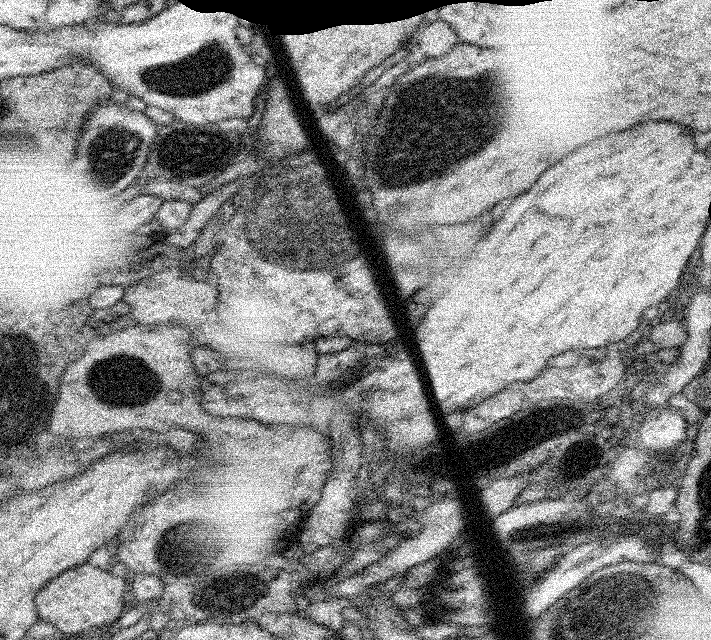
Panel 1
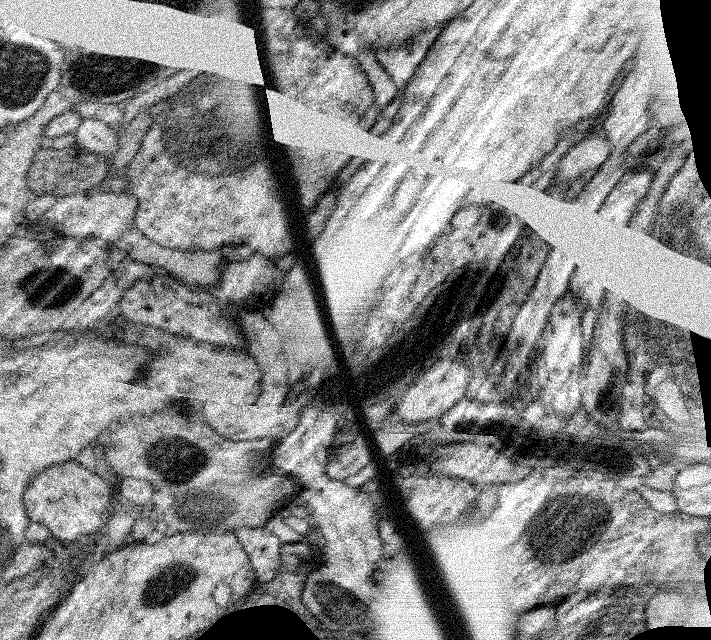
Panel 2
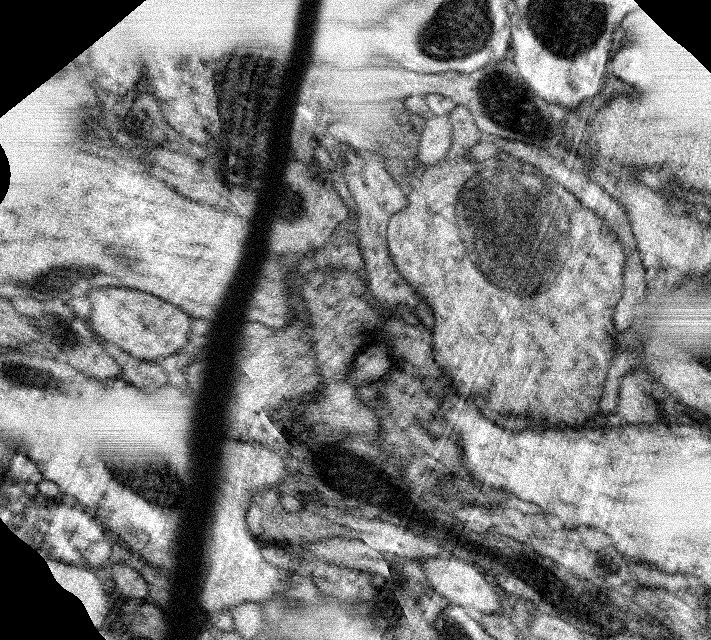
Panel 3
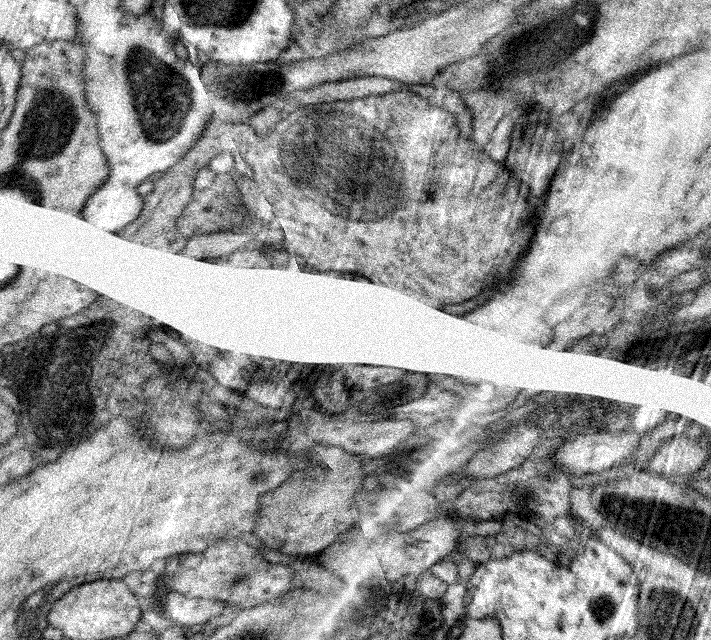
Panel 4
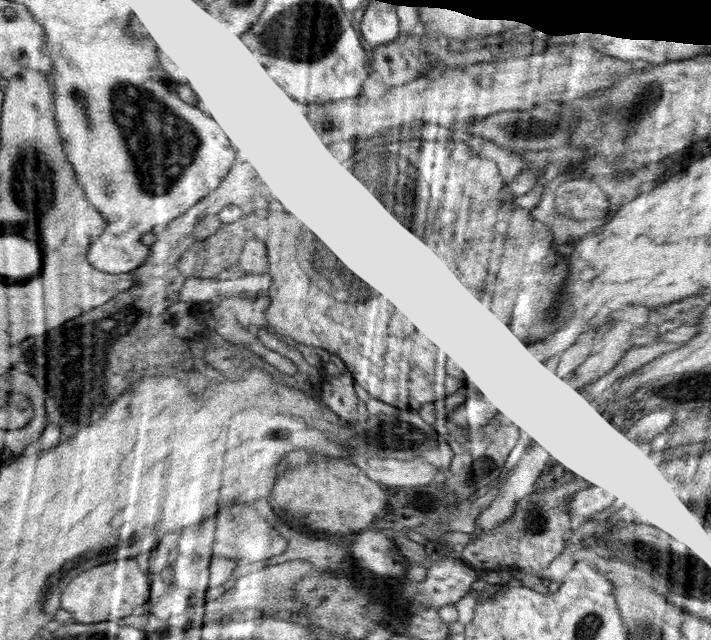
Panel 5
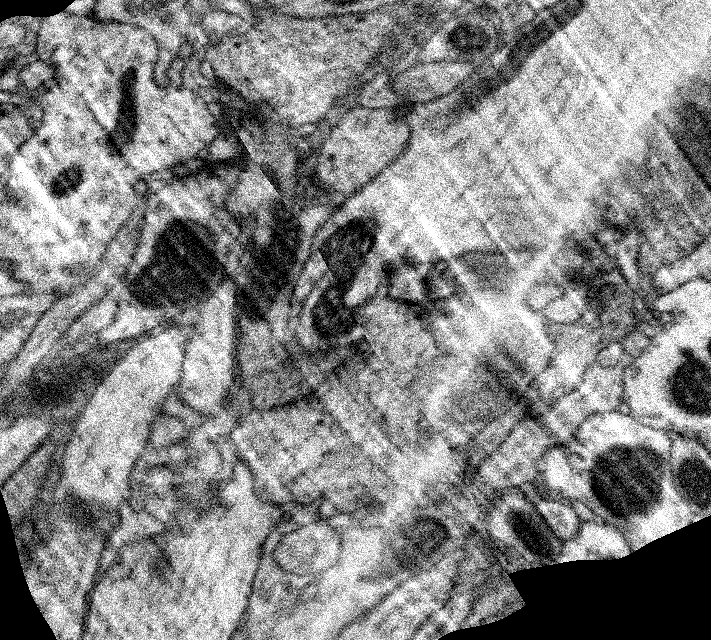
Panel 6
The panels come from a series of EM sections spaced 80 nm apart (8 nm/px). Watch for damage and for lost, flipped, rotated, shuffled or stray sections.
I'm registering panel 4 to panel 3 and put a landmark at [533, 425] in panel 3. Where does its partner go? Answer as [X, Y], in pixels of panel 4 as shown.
[495, 275]

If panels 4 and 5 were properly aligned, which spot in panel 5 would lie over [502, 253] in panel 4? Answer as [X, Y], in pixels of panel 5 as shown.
[522, 299]

